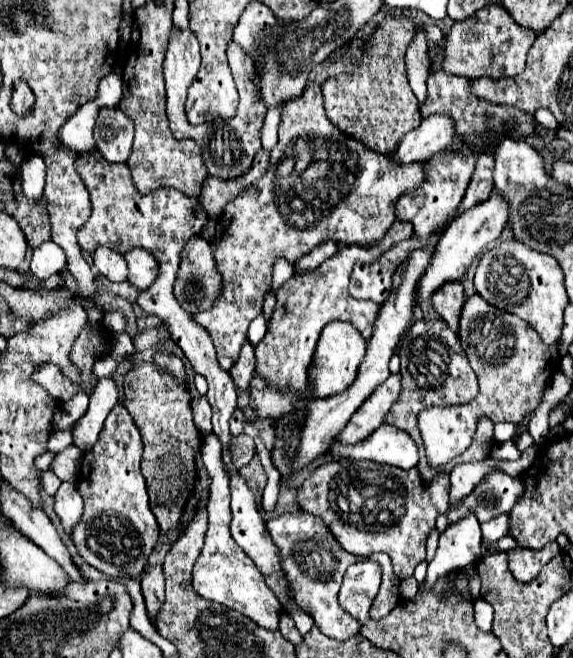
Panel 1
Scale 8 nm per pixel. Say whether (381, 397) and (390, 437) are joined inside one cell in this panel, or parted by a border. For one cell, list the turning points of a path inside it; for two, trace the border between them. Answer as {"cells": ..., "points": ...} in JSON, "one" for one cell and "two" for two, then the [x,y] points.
{"cells":"two","points":[[338,438],[344,444],[358,443],[366,439],[368,434],[378,429],[384,422]]}

